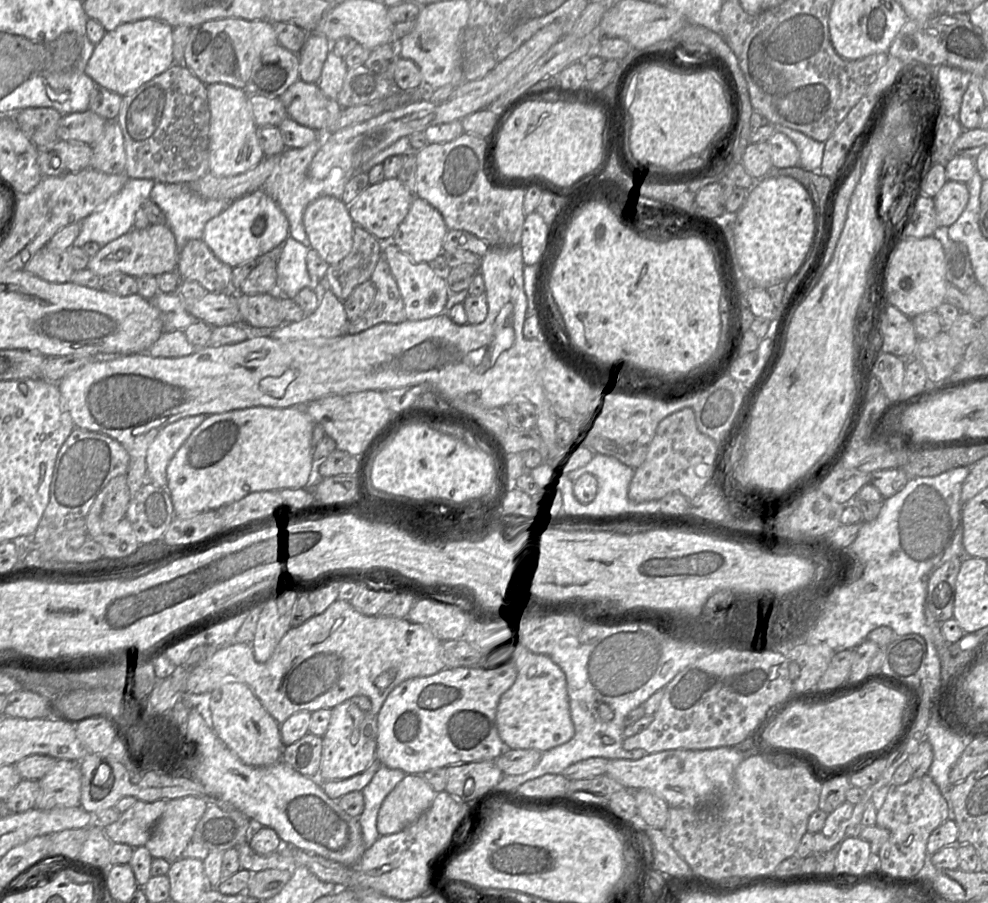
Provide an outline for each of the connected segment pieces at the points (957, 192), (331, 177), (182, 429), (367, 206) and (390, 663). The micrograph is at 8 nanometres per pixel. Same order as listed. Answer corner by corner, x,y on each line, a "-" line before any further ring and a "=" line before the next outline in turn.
948,180
934,197
935,210
940,227
950,227
964,211
969,200
966,183
=
319,136
318,139
303,148
286,148
280,154
277,165
261,189
276,202
287,217
289,222
289,237
302,243
308,249
311,246
303,223
303,215
306,207
322,196
334,196
341,199
345,185
358,172
344,171
340,167
335,167
325,179
311,180
308,177
308,168
312,159
320,149
322,141
323,136
=
196,415
182,418
163,427
150,444
146,455
147,480
167,488
167,466
190,434
211,415
=
399,178
383,179
376,184
370,184
356,199
348,205
348,210
354,223
360,225
382,243
390,242
400,223
406,217
413,193
=
338,599
322,614
314,615
297,627
291,627
265,663
255,660
249,643
230,642
220,647
210,658
191,668
187,693
209,694
225,683
240,682
249,686
268,713
282,724
294,713
333,709
358,695
368,697
371,701
370,713
378,715
387,696
400,683
411,678
431,676
444,669
443,641
428,627
407,618
384,617
379,614
366,616
358,612
349,601

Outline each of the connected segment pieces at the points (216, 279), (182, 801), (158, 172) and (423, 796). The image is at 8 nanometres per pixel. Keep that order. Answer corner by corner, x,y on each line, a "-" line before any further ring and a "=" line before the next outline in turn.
202,239
188,241
178,254
178,276
183,281
200,283
208,292
232,290
232,270
212,253
=
195,796
168,800
145,845
152,857
169,862
180,859
207,806
205,800
=
173,64
133,93
123,96
116,122
124,137
128,178
190,183
209,172
207,85
185,65
=
406,774
382,802
377,817
379,835
394,834
412,824
431,806
436,794
422,775

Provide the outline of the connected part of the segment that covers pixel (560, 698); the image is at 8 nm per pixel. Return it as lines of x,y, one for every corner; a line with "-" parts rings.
521,646
490,647
485,649
485,661
513,662
518,667
516,681
501,696
496,712
498,733
507,749
547,752
573,738
567,678
549,655
535,654

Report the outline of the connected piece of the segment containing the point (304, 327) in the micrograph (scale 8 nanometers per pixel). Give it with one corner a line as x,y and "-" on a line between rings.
328,289
316,311
298,322
274,329
270,337
279,341
301,341
339,337
348,333
349,320
344,303

